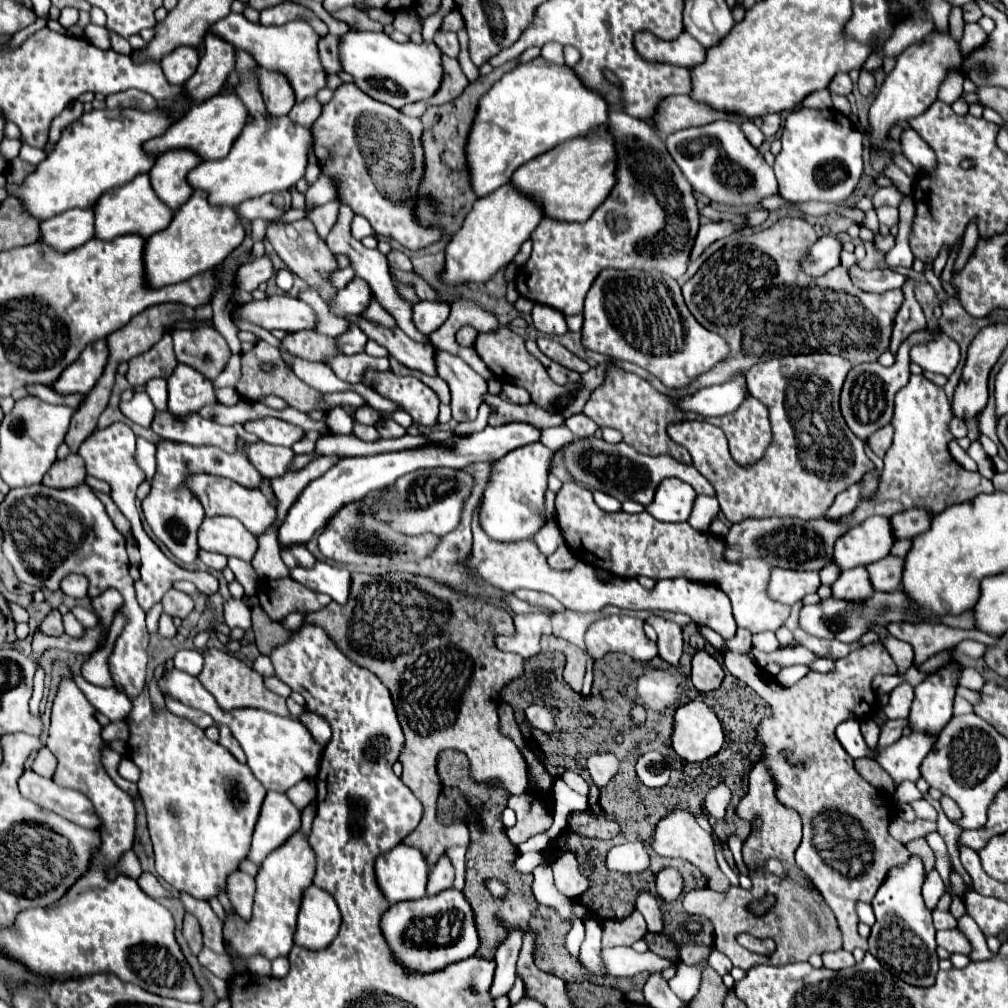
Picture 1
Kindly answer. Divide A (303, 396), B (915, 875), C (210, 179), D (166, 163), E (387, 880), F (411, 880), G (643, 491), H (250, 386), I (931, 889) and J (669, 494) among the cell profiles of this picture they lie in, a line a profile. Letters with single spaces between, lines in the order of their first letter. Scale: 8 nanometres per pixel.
A H
B
C
D
E F
G
I
J

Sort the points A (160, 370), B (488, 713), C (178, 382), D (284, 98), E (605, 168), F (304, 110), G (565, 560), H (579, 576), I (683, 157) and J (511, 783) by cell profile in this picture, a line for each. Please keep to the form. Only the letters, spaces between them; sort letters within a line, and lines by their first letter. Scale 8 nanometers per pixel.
A
B J
C
D
E
F
G
H
I

